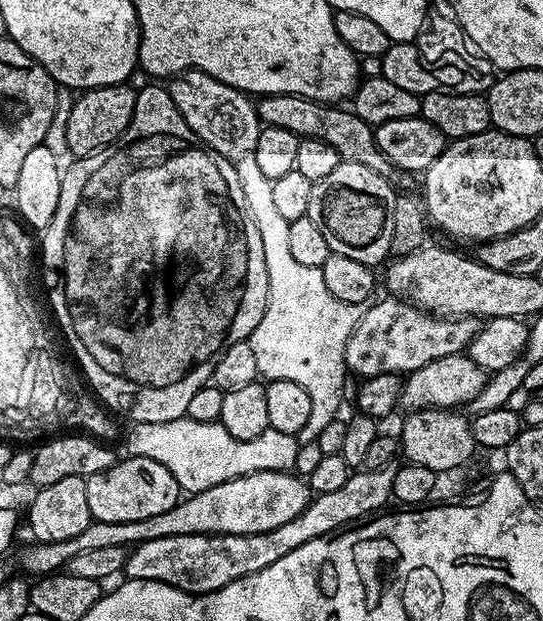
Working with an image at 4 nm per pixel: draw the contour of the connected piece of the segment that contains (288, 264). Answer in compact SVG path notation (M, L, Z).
M255 154L239 158L236 166L247 212L262 235L268 272L268 307L262 323L258 323L250 338L254 359L258 359L261 378L268 381L290 379L290 383L306 387L306 395L310 395L310 419L306 427L302 427L298 441L300 445L320 441L344 401L346 343L362 319L365 306L334 299L330 287L326 287L326 279L322 279L320 268L303 266L292 255L289 221L279 214L272 181L259 170Z

